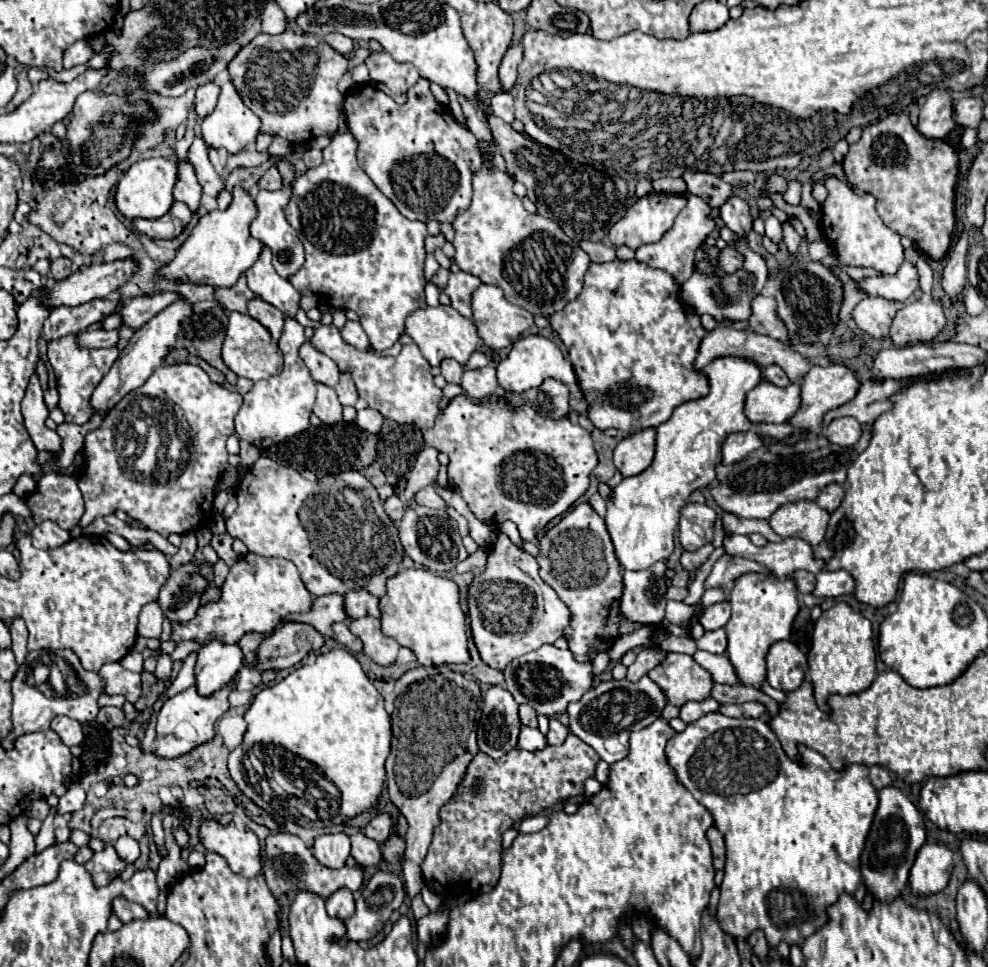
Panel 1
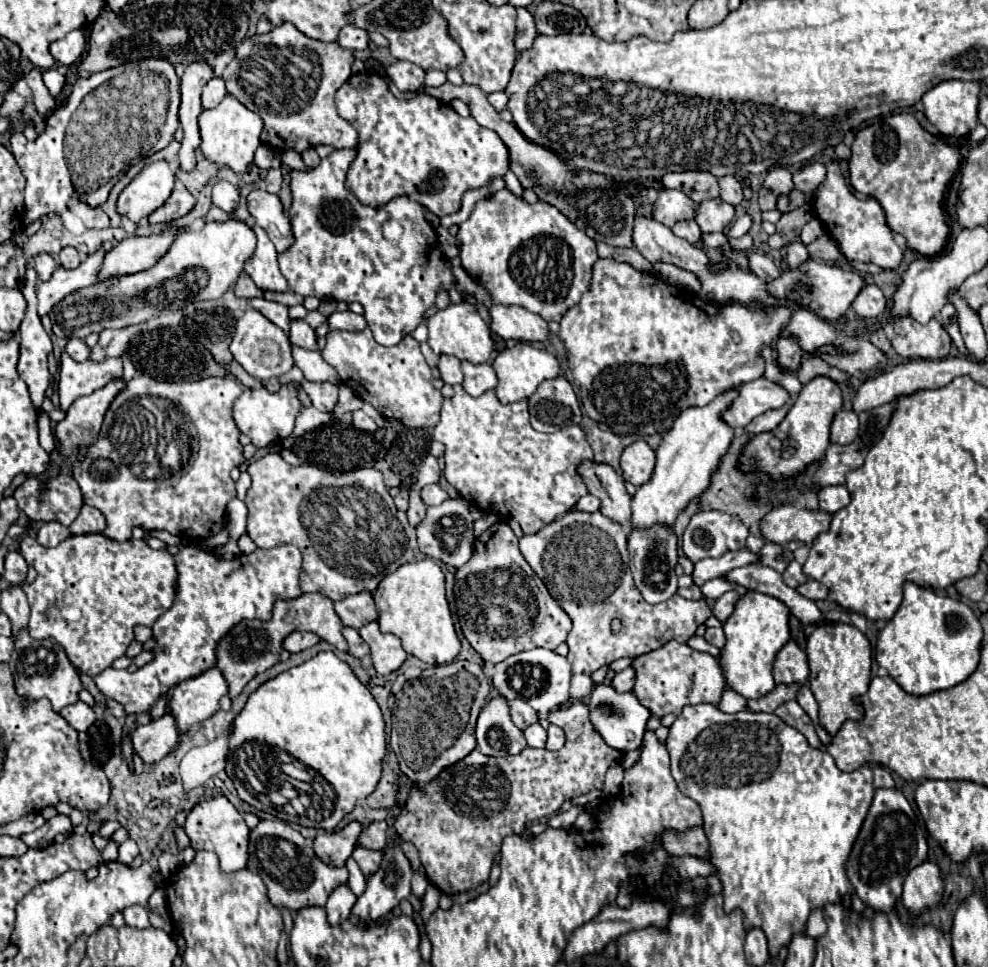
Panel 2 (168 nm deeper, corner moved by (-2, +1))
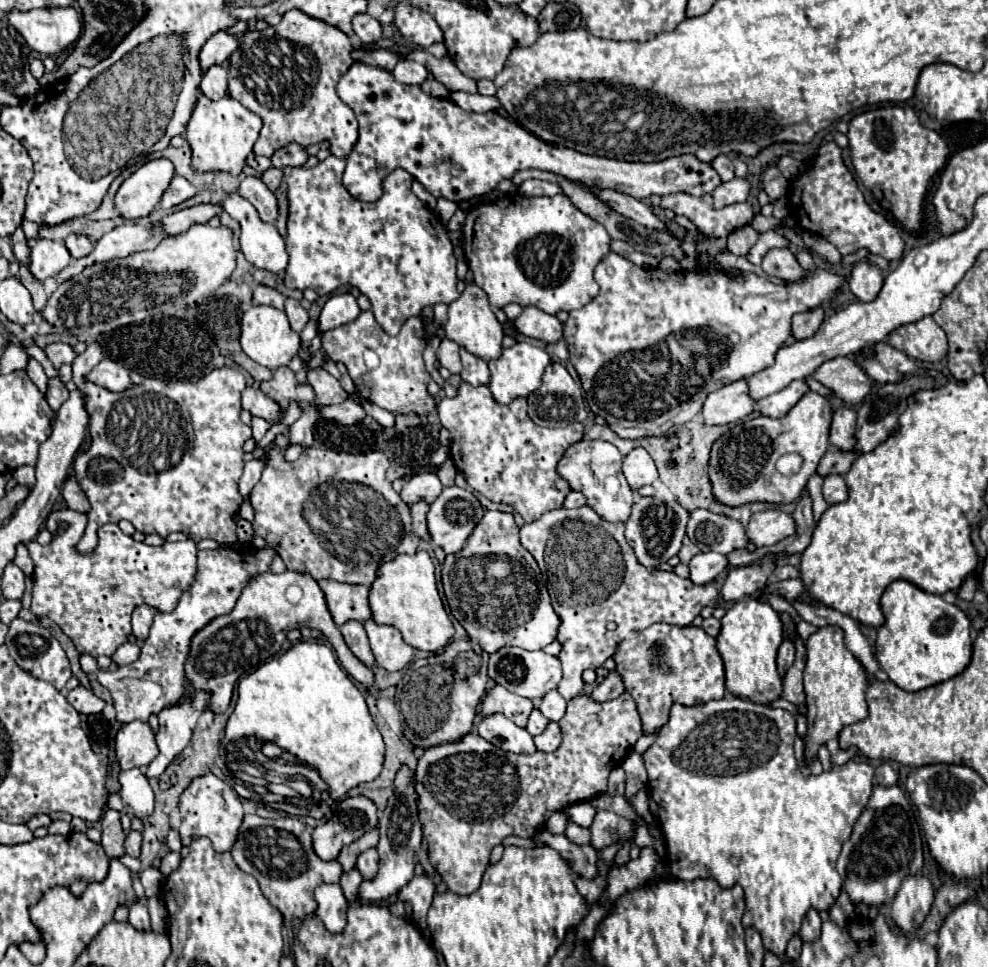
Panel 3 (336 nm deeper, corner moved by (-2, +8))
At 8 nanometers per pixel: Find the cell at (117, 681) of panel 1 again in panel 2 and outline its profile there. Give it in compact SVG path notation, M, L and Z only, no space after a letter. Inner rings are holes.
M279 545L273 549L257 549L251 555L239 555L231 561L219 559L217 555L203 551L201 547L187 547L177 553L177 571L179 571L179 585L177 585L177 597L173 607L163 613L155 625L153 625L153 659L139 667L137 671L117 671L117 669L105 669L95 677L97 689L105 695L115 699L123 705L125 713L145 713L149 707L155 705L155 701L169 693L171 687L193 679L195 675L201 675L203 671L211 669L215 665L215 647L219 639L241 619L269 619L273 603L279 599L291 599L299 597L299 571L301 571L301 551L295 545Z

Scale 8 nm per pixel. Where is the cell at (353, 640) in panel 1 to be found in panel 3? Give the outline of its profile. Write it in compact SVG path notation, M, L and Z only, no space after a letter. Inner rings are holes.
M351 620L351 622L345 622L341 626L341 634L347 642L347 646L351 648L351 652L367 666L373 666L375 664L375 658L373 658L373 652L369 648L369 638L365 634L365 628L361 622L357 620Z

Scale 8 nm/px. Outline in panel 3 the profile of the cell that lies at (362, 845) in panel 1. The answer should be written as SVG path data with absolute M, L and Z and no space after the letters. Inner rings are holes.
M375 848L361 852L359 858L357 858L357 870L361 872L363 878L371 878L371 876L375 876L375 872L377 872L377 864L379 864L379 856L377 856L377 850L375 850Z

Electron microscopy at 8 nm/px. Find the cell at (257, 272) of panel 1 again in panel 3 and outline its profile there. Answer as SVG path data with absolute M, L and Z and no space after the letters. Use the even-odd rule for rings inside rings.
M227 192L225 200L221 202L221 208L235 220L239 220L241 224L241 252L245 256L245 260L249 264L253 264L255 268L261 268L261 270L267 270L267 272L273 272L273 274L279 274L287 268L287 262L289 262L289 256L287 256L287 248L285 248L285 240L281 238L281 234L277 232L277 228L273 224L267 224L263 220L259 220L259 214L257 210L237 192Z

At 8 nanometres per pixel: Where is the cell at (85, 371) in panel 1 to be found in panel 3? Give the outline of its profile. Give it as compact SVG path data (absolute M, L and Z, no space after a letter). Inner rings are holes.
M111 358L101 360L85 378L87 378L87 382L99 384L111 392L121 392L131 384L129 370Z

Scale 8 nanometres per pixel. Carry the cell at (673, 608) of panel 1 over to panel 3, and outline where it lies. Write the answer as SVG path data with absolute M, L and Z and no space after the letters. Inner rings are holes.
M583 506L575 510L549 510L535 522L525 524L519 532L523 548L531 552L541 568L551 604L561 618L557 640L563 644L559 654L563 678L557 690L565 700L571 700L583 690L583 670L599 668L617 652L629 632L643 632L655 622L685 628L705 606L717 606L719 592L711 584L697 586L691 580L679 578L675 572L649 574L635 560L623 530L625 524L607 522L593 508ZM597 588L601 590L599 594L595 594ZM609 622L617 628L609 630Z

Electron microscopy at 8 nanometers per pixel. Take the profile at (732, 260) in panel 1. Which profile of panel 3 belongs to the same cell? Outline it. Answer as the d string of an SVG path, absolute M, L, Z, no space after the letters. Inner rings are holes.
M775 248L769 250L763 258L761 268L767 276L777 276L781 280L801 280L805 270L797 264L795 256L789 252L789 248Z

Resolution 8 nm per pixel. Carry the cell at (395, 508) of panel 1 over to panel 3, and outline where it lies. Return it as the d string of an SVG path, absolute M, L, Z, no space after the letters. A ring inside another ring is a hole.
M433 472L411 477L401 490L401 498L409 506L417 500L425 500L427 504L431 504L439 494L441 494L441 482L439 482L437 474L433 474Z

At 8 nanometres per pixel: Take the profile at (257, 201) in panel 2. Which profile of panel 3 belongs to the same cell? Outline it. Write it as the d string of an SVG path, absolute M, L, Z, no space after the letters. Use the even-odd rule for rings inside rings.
M247 176L241 186L237 188L237 192L249 200L255 210L259 212L259 218L267 224L275 224L277 216L279 216L279 206L277 206L277 198L275 194L261 182L261 178L257 176Z

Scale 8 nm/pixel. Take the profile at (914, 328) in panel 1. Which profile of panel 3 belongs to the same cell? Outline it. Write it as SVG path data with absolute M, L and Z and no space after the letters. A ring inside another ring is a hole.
M931 316L899 326L889 334L889 344L921 362L939 362L947 354L947 336Z

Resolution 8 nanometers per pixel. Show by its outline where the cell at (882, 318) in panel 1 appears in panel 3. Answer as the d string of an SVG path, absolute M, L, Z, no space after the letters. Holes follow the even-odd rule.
M863 260L853 268L849 288L861 302L873 302L883 288L883 276L877 266Z

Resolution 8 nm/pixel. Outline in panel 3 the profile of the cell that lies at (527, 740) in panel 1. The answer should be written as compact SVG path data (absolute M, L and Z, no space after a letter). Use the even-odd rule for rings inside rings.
M535 708L533 712L531 712L531 716L529 716L529 722L527 722L527 732L531 734L531 736L537 736L537 734L541 734L545 728L547 728L547 724L549 724L549 720Z

